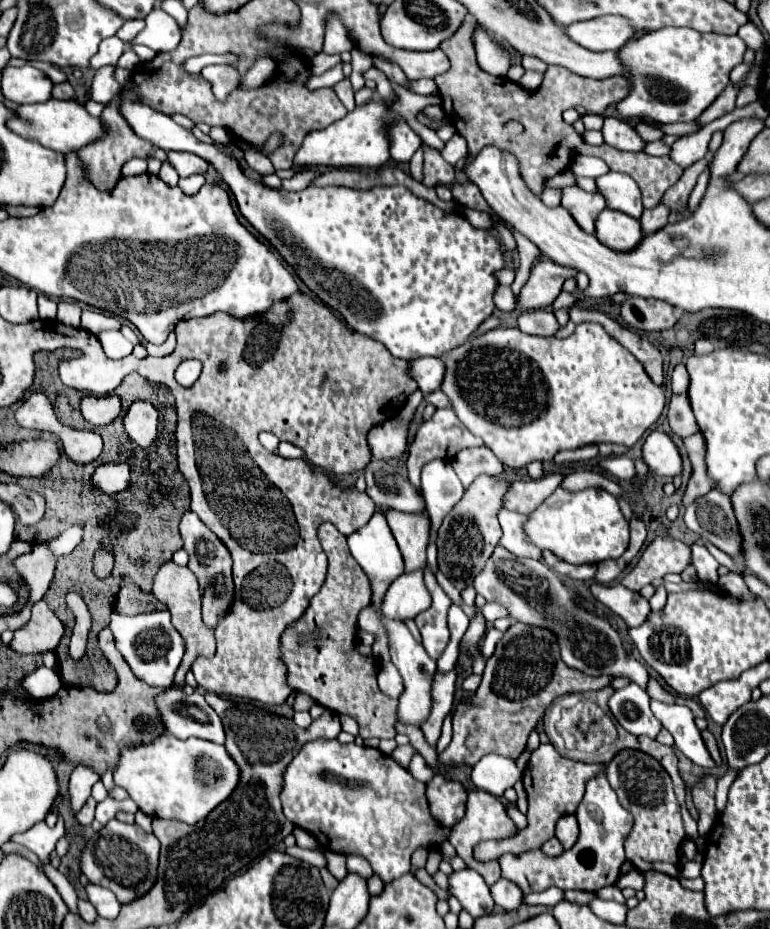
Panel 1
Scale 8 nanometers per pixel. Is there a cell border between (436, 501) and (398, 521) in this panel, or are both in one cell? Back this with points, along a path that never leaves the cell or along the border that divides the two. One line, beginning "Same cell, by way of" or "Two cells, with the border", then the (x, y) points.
Two cells, with the border (425, 512), (429, 515), (431, 521), (430, 544), (428, 545), (428, 550), (426, 553), (426, 567)

